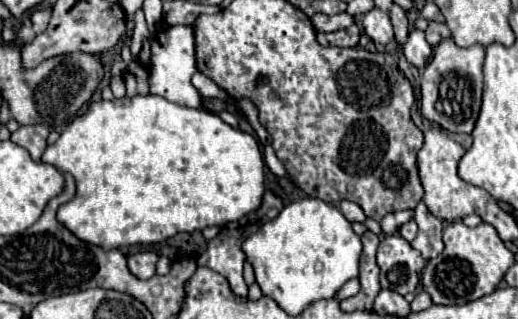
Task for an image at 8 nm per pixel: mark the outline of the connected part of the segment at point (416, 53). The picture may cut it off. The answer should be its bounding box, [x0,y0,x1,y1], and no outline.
[402,29,432,69]

